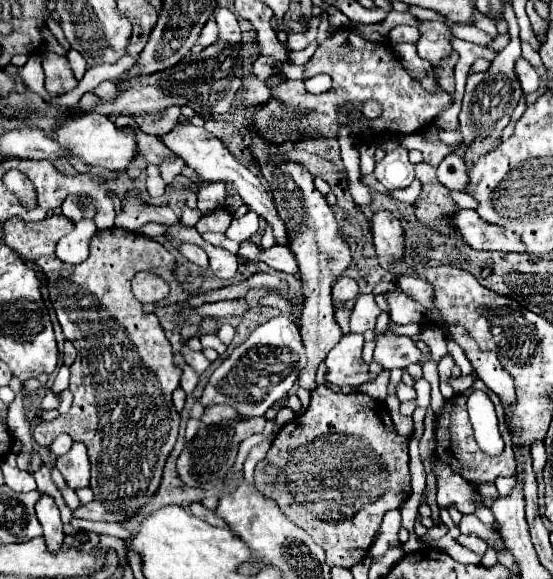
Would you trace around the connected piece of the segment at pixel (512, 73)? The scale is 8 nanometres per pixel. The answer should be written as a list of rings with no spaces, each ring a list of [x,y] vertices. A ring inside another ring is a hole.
[[[514,24],[508,46],[504,50],[496,52],[496,58],[490,62],[490,68],[486,72],[476,72],[476,74],[468,76],[464,104],[462,104],[462,112],[460,112],[460,130],[464,134],[464,144],[468,144],[472,148],[464,158],[468,162],[468,166],[476,158],[490,152],[496,146],[496,140],[500,138],[502,130],[510,122],[510,114],[514,112],[516,104],[520,102],[520,98],[524,94],[520,80],[516,78],[516,70],[514,70],[514,64],[518,58],[520,58],[520,38],[518,38],[518,30]]]

